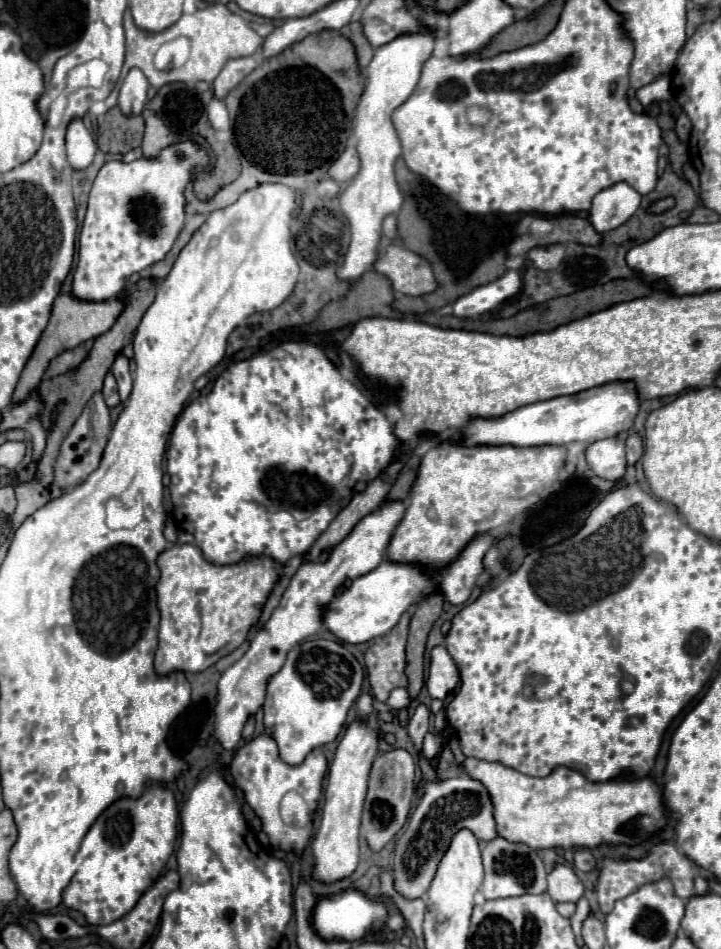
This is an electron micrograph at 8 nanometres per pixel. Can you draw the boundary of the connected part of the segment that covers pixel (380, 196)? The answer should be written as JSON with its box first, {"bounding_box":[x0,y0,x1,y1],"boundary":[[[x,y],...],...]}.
{"bounding_box":[337,34,435,280],"boundary":[[[399,34],[393,42],[379,46],[371,64],[367,66],[367,84],[361,94],[355,112],[355,140],[361,160],[361,168],[353,182],[339,196],[341,212],[351,226],[351,246],[343,266],[337,270],[341,280],[357,280],[377,260],[377,246],[381,240],[381,222],[389,214],[397,214],[403,204],[403,194],[395,180],[395,160],[401,154],[401,144],[391,120],[395,108],[399,108],[415,90],[423,64],[429,60],[435,48],[433,34]]]}

